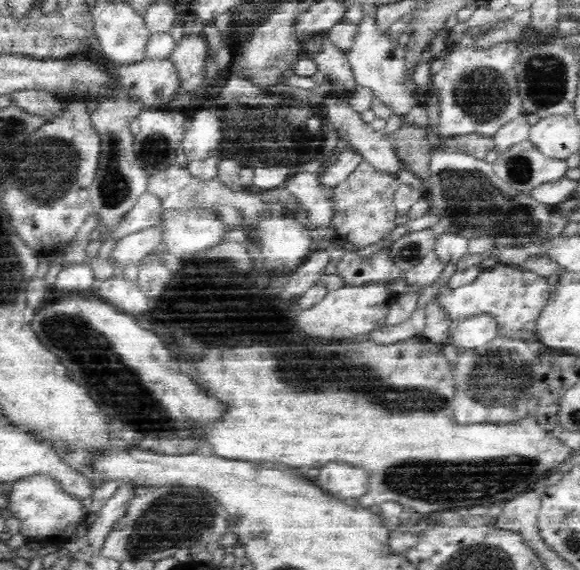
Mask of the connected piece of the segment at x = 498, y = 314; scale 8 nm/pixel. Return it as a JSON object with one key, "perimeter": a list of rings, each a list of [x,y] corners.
{"perimeter":[[[496,263],[495,267],[482,271],[482,274],[470,284],[462,285],[458,288],[452,288],[449,284],[438,286],[436,294],[432,296],[432,299],[424,308],[424,322],[431,323],[429,322],[430,317],[442,317],[442,320],[438,323],[446,323],[446,326],[449,326],[450,324],[458,324],[476,314],[486,313],[496,323],[497,337],[500,337],[500,339],[518,340],[521,339],[520,332],[522,332],[524,326],[528,322],[537,322],[540,318],[543,308],[550,298],[550,293],[551,284],[548,283],[547,277],[542,278],[540,275],[522,270],[517,265],[501,265]]]}

